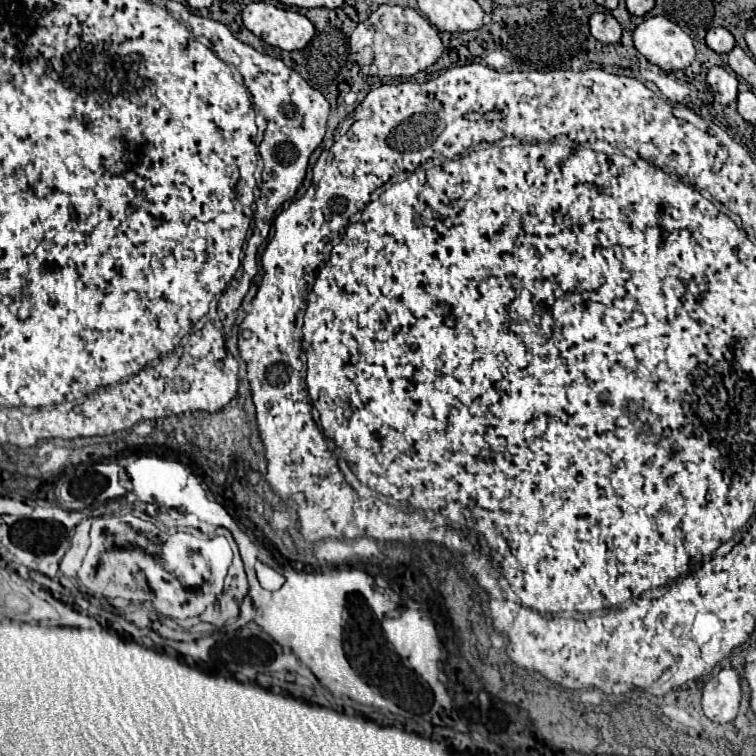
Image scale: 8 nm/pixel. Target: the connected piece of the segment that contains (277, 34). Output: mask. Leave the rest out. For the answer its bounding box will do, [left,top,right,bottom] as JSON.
[242,1,314,51]

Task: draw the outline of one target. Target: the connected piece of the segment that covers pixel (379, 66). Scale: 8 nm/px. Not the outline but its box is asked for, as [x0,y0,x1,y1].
[350,5,444,77]

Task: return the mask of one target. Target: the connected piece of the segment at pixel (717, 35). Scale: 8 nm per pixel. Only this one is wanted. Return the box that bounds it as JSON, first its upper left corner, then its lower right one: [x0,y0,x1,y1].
[706,27,734,53]

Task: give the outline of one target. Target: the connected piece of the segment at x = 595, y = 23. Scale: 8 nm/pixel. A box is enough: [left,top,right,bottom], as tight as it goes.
[590,11,622,43]

